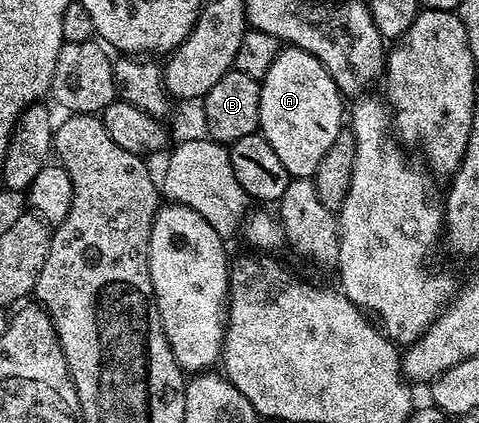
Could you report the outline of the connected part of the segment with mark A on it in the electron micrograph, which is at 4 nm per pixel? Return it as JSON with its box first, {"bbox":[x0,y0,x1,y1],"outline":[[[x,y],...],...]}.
{"bbox":[259,46,345,178],"outline":[[[294,46],[284,47],[277,54],[273,66],[263,75],[259,85],[259,132],[273,146],[277,158],[285,165],[285,170],[293,178],[314,177],[317,166],[321,166],[321,158],[333,146],[333,141],[339,132],[345,128],[345,108],[343,112],[345,97],[339,87],[333,82],[333,78],[317,62],[313,54]]]}

